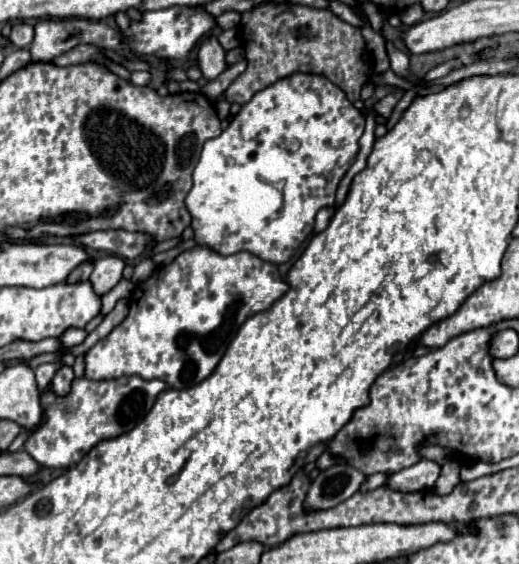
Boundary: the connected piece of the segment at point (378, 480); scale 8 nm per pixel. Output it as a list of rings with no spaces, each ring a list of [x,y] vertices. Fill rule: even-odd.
[[[378,473],[378,475],[370,475],[368,479],[366,479],[366,483],[362,483],[362,487],[358,489],[360,493],[364,493],[364,491],[372,491],[372,489],[376,489],[376,487],[382,487],[382,485],[386,485],[386,475],[382,475],[382,473]]]

